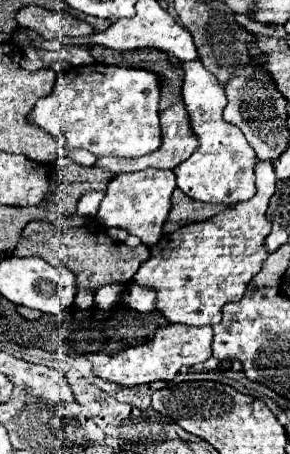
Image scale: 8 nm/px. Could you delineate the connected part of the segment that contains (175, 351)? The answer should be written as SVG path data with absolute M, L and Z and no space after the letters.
M170 324L154 334L150 342L130 346L122 350L120 354L114 354L108 364L94 366L94 374L122 384L122 386L138 386L154 380L172 380L174 374L182 366L196 366L202 364L206 358L210 358L210 326L184 326L184 324Z

